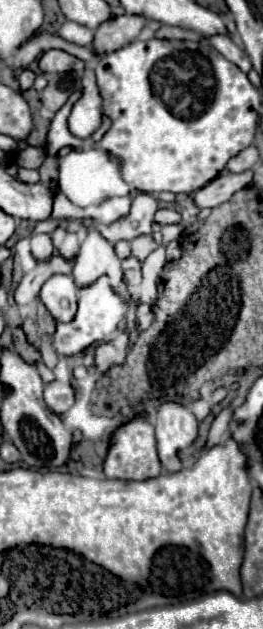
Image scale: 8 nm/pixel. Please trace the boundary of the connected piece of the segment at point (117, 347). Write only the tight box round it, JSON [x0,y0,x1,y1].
[95,327,129,371]

